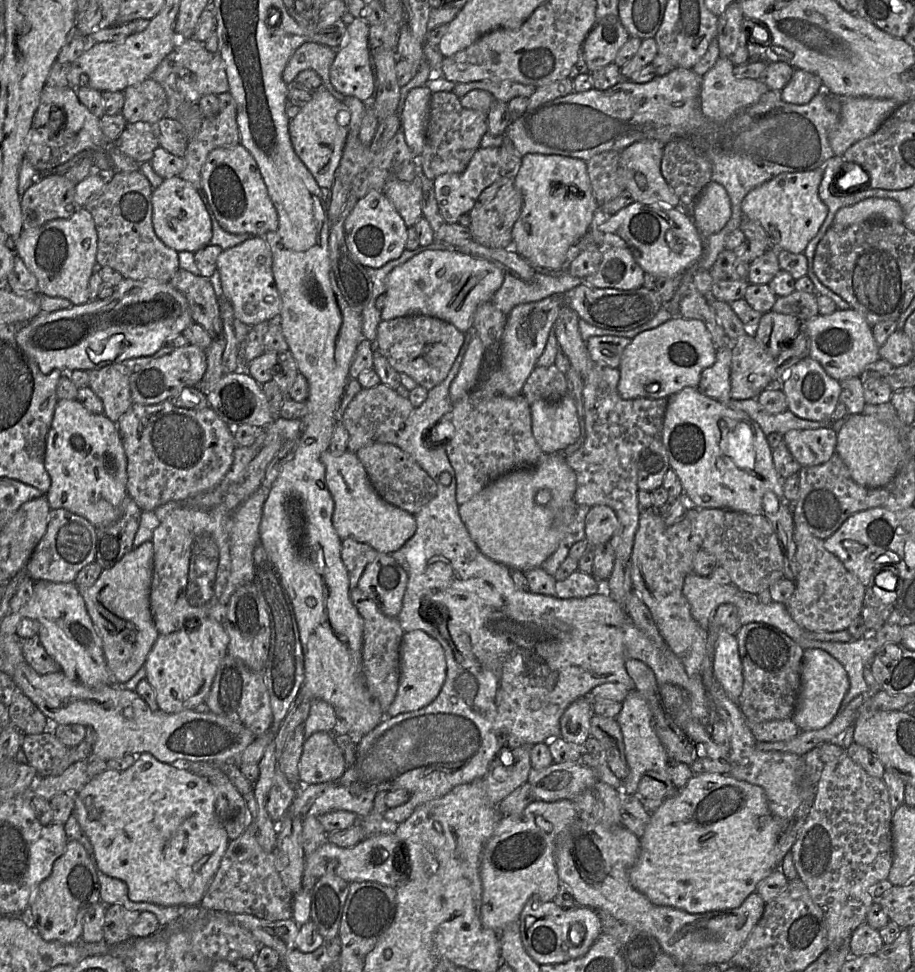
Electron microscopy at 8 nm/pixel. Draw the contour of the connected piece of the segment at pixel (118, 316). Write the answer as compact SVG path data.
M124 278L108 299L41 313L23 324L16 334L16 341L45 375L56 369L63 373L92 371L130 359L153 356L192 323L187 299L169 281Z

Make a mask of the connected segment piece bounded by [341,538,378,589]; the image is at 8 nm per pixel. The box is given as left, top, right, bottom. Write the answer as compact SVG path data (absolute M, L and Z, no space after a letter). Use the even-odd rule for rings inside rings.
M351 538L342 540L341 559L347 569L351 589L357 587L365 567L377 556L376 550L367 543Z

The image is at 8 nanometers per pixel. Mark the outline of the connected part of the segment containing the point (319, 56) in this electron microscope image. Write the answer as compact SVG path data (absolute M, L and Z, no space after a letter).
M305 42L291 56L283 72L283 79L290 84L298 74L306 69L315 70L322 85L338 100L342 101L344 95L336 91L330 80L330 69L338 53L338 48L327 45Z

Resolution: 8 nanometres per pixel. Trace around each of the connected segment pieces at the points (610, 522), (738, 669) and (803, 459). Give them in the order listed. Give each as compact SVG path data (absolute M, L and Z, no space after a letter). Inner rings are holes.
M606 505L592 506L585 520L585 535L590 547L611 540L618 528L618 519L612 508Z
M720 631L715 644L713 672L727 695L737 704L743 689L741 658L736 635Z
M832 427L790 430L783 435L789 451L803 466L827 462L836 452L837 432Z

